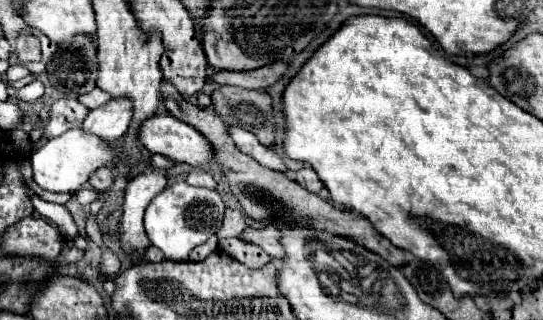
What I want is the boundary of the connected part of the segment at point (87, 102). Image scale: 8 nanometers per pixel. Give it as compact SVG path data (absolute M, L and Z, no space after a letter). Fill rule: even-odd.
M95 87L91 93L81 95L79 101L81 101L85 107L89 107L89 109L97 109L97 107L101 107L103 103L107 103L109 97L107 97L107 93L103 93L99 87Z

